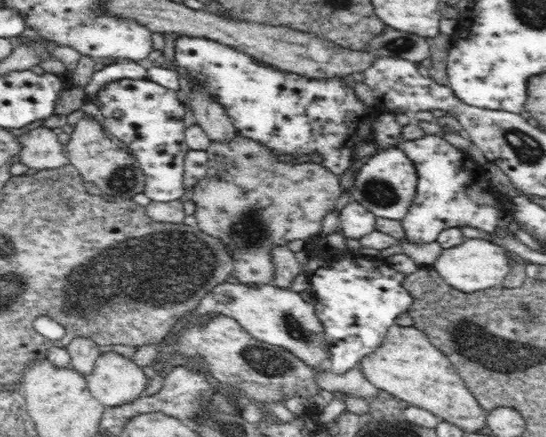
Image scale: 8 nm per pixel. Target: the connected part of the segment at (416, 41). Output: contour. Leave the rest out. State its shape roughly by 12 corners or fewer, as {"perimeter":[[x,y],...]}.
{"perimeter":[[390,26],[374,36],[375,58],[420,63],[430,56],[427,37]]}

